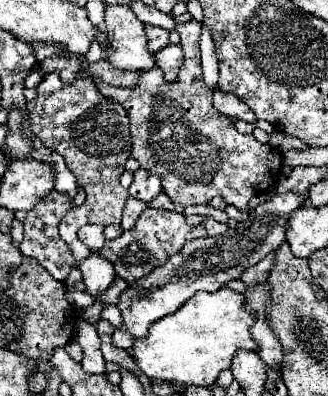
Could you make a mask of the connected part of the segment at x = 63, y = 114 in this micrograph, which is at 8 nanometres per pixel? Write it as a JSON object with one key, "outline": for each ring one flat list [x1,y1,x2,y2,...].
{"outline":[[48,74,38,88,36,98,28,102,32,132,54,152,64,156,70,172,76,176,78,184,86,190,86,200,82,206,70,210,60,222,60,238,68,244,76,264,84,262,92,252,78,238,78,228,86,224,120,224,124,202,130,196,126,188,120,186,120,176,124,164,130,158,130,122,126,110,102,96,98,88,88,82,88,78,76,78,72,86,64,86,56,74]]}

